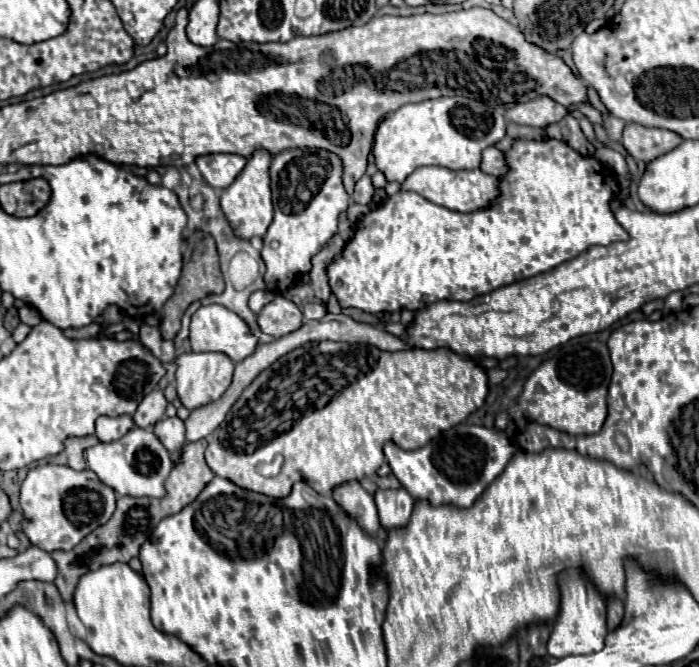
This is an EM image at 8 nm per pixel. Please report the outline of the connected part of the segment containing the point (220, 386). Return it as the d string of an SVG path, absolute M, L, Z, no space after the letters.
M191 351L191 353L179 355L175 363L177 363L177 395L189 411L203 407L211 401L217 401L231 385L235 363L223 353L193 353Z

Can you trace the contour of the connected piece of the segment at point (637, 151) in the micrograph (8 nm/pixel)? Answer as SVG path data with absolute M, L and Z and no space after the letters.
M629 123L623 129L621 145L627 149L627 153L637 161L653 161L655 157L675 149L683 139L667 129L649 129L637 123Z

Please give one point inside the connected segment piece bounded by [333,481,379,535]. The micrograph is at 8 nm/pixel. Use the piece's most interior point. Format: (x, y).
(358, 503)

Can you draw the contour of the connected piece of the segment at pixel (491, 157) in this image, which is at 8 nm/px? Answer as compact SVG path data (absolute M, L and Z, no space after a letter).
M487 147L483 151L483 161L481 161L481 169L489 175L495 175L495 177L501 177L501 175L507 175L509 167L507 167L507 161L505 161L505 153L499 151L497 147Z

